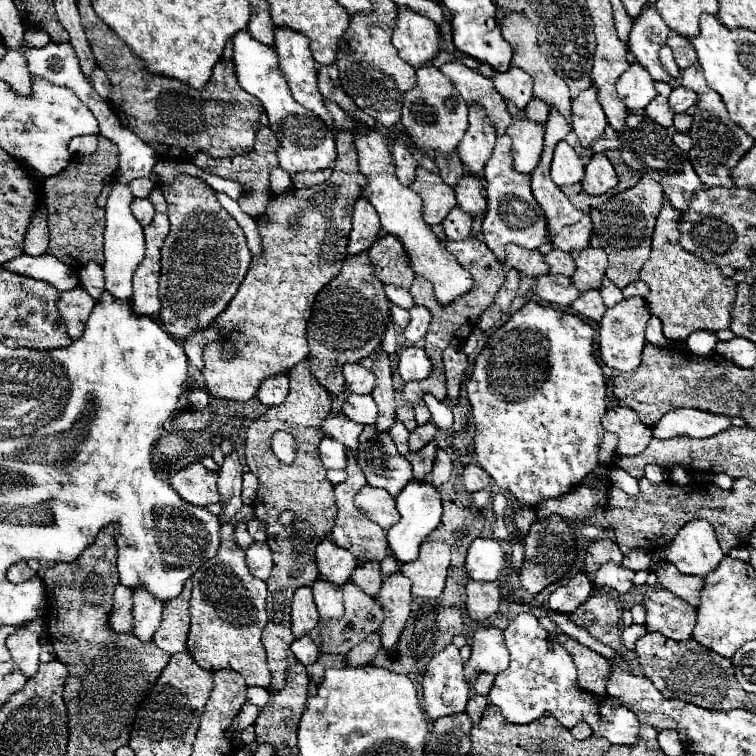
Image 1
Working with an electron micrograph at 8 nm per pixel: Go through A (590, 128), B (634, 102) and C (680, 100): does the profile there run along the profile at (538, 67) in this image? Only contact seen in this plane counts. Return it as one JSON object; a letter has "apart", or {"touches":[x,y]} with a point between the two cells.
{"A":{"touches":[571,110]},"B":"apart","C":"apart"}

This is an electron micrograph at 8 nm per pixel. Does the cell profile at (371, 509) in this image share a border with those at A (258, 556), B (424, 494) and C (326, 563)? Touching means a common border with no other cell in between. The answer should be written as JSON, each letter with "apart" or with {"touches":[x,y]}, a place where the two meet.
{"A":"apart","B":{"touches":[397,512]},"C":"apart"}

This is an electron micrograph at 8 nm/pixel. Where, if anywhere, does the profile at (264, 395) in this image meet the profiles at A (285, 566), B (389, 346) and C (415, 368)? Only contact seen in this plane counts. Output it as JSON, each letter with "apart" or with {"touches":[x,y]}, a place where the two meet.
{"A":{"touches":[287,393]},"B":"apart","C":"apart"}

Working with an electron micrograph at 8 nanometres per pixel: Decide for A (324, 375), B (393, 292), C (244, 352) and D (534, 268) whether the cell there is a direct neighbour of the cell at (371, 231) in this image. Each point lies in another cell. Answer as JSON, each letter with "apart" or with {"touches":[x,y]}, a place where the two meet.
{"A":{"touches":[357,253]},"B":"apart","C":{"touches":[351,226]},"D":"apart"}

